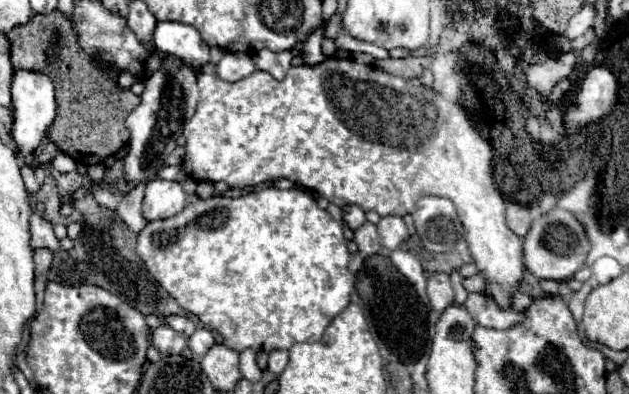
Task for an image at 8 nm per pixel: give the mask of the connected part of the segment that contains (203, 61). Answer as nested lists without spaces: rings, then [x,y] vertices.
[[[164,21],[156,25],[154,45],[158,51],[180,57],[186,65],[202,69],[210,63],[210,49],[192,25]]]

